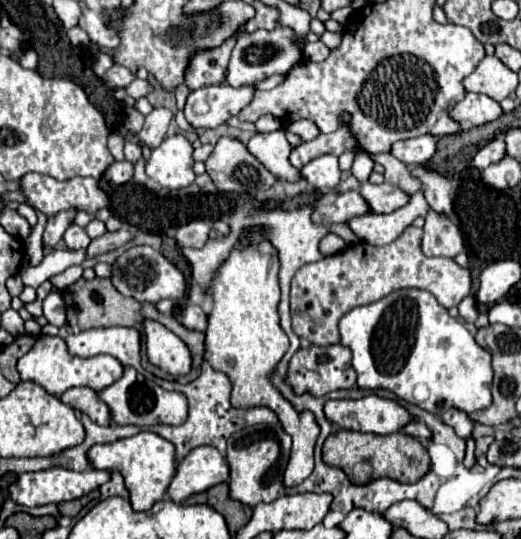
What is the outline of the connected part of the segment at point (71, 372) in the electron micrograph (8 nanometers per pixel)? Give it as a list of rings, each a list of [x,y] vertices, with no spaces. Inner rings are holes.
[[[40,335],[36,345],[24,357],[18,359],[18,373],[22,381],[34,381],[56,397],[60,397],[64,391],[72,387],[90,387],[94,391],[102,391],[104,387],[120,379],[122,371],[124,367],[116,357],[112,355],[96,355],[88,359],[74,357],[68,353],[66,343],[60,337],[50,337],[50,335]]]

